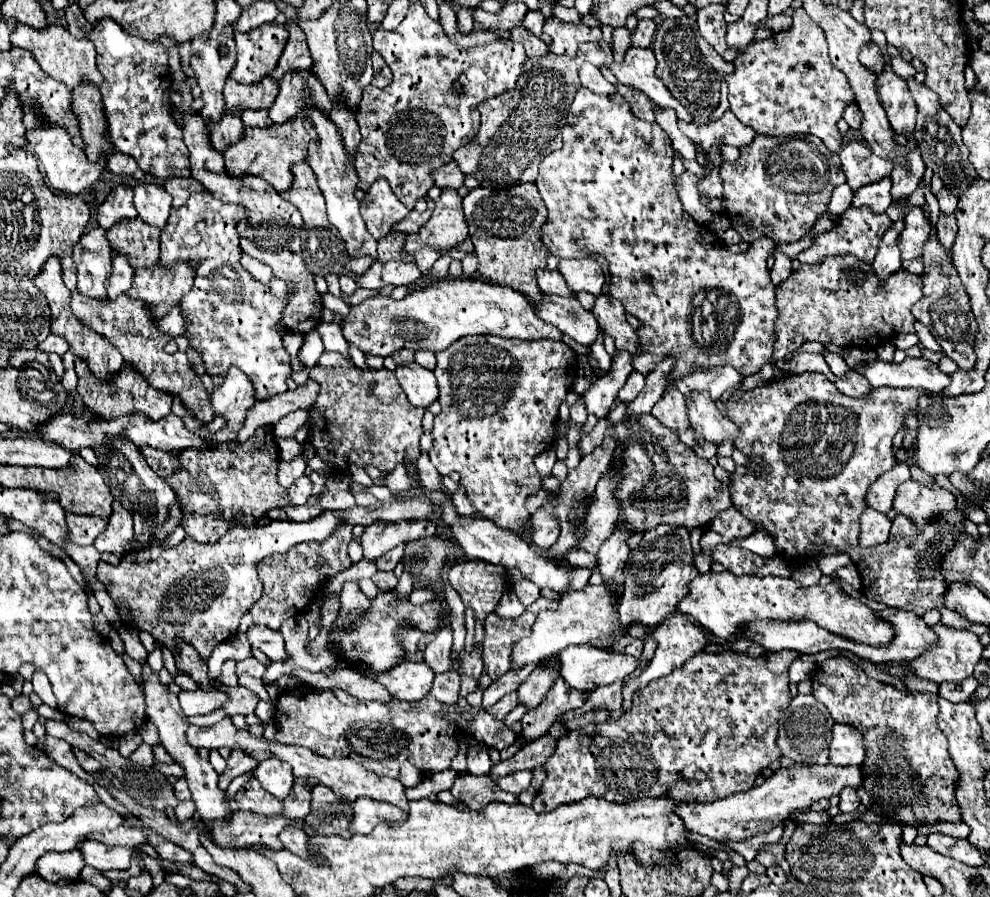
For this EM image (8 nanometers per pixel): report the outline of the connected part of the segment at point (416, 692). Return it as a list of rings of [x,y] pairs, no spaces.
[[[405,660],[389,672],[377,676],[377,682],[381,682],[397,700],[419,702],[431,690],[433,672],[425,662],[415,664],[411,660]]]

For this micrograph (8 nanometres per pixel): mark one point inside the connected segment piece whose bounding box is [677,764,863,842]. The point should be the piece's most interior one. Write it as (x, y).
(794, 789)

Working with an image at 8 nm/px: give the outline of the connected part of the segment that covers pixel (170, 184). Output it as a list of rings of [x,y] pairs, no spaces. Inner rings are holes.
[[[173,178],[165,182],[165,188],[173,196],[173,208],[179,208],[197,190],[197,182],[195,178]]]

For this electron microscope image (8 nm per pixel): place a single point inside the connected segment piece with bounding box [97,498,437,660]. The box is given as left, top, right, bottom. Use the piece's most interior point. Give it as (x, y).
(197, 592)

